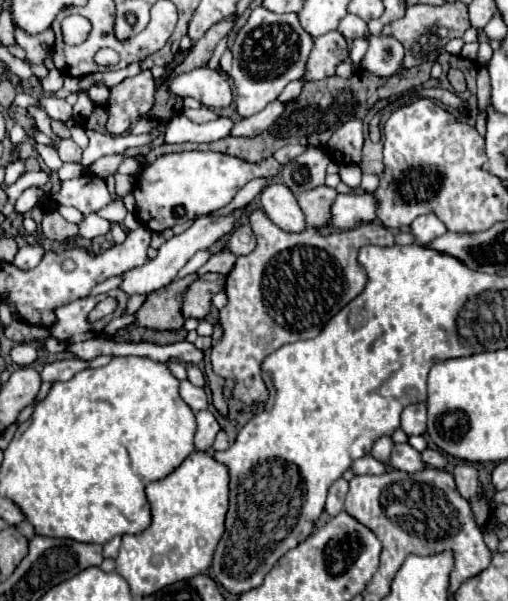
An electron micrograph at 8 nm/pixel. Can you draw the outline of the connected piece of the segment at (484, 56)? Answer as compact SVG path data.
M478 31L478 41L480 41L480 49L478 49L478 57L476 57L476 61L478 61L478 65L484 67L484 65L490 61L492 49L490 49L490 45L488 45L488 37L484 35L484 31Z

